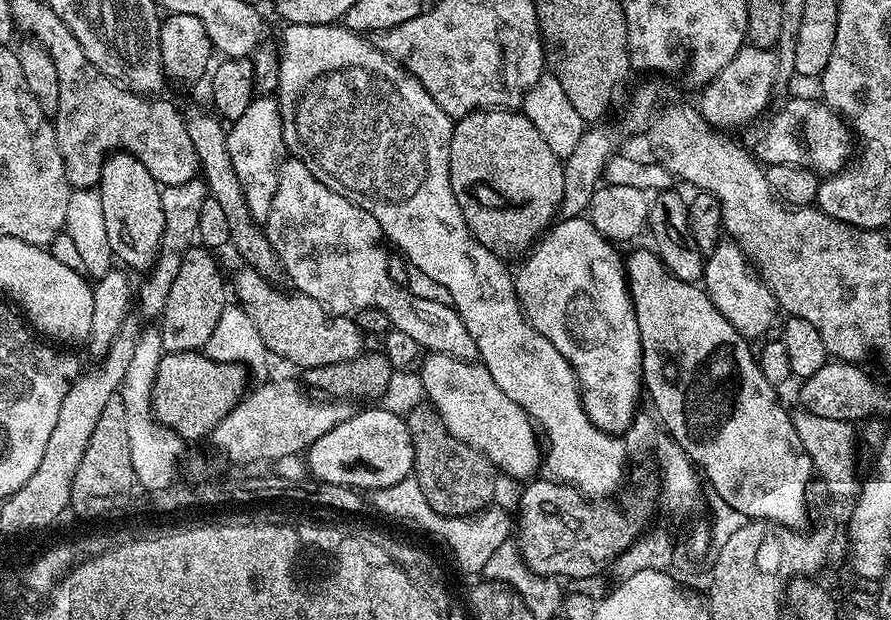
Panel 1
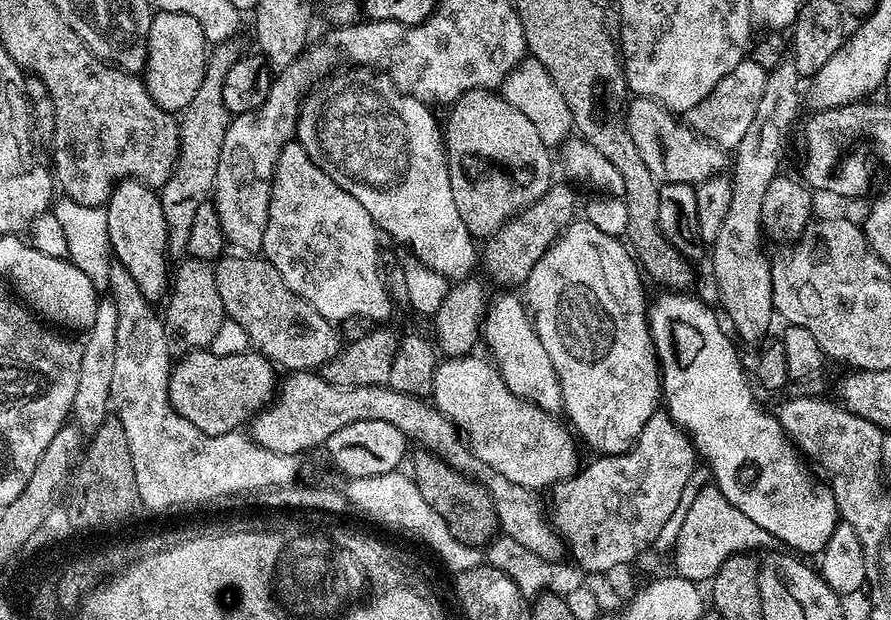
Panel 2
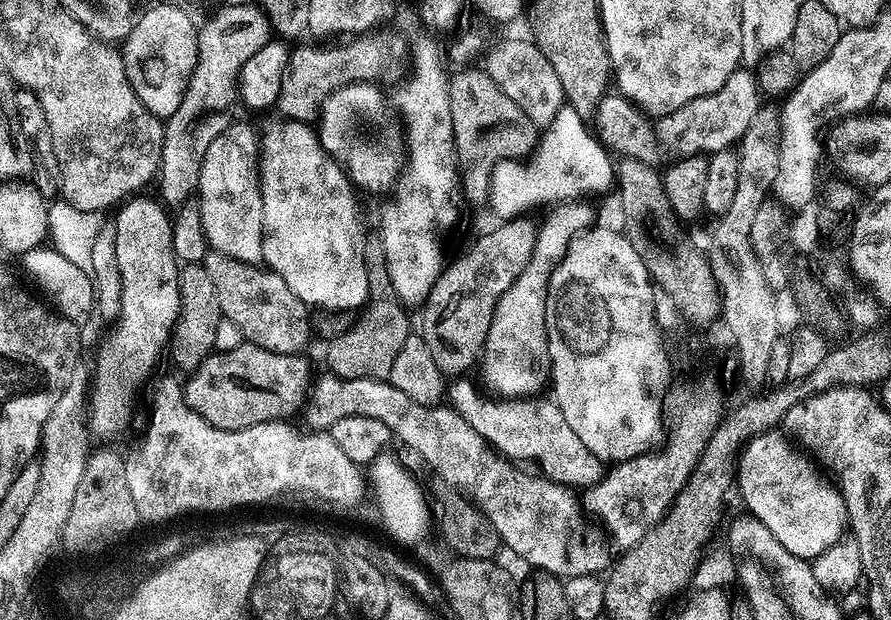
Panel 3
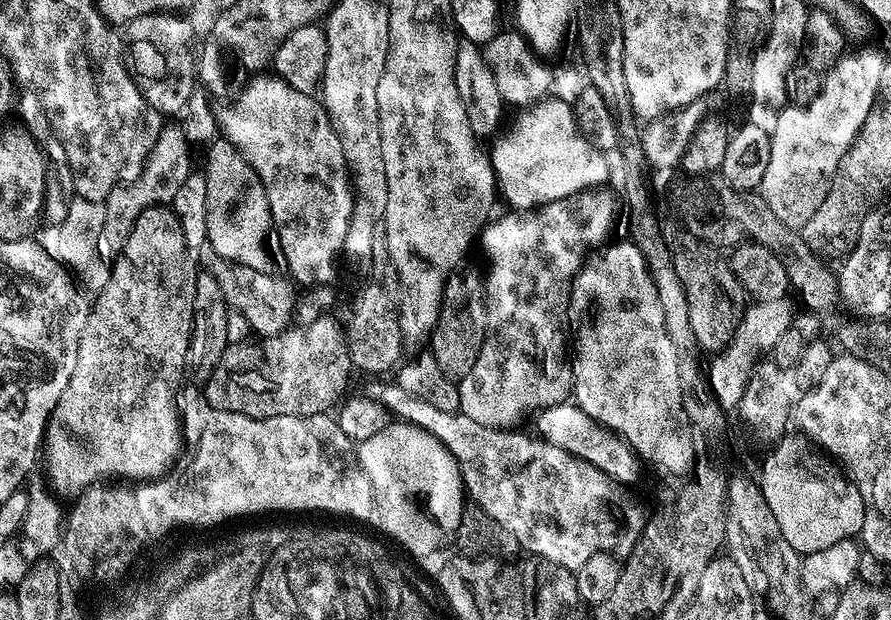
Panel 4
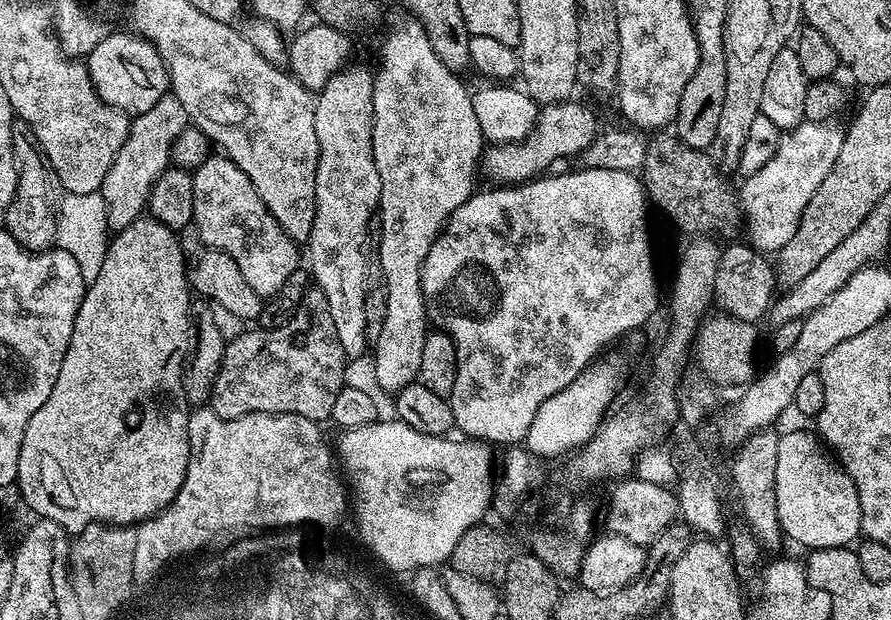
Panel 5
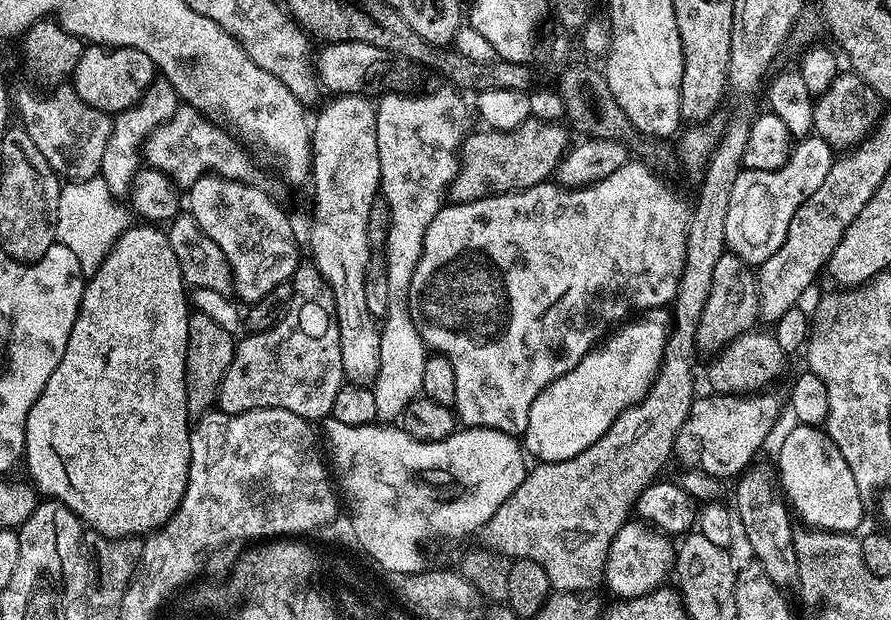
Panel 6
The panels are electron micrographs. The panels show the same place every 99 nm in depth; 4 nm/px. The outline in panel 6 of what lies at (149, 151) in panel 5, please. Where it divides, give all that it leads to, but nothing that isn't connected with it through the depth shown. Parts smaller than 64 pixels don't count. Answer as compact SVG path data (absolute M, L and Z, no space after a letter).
M157 75L136 104L115 113L110 142L106 142L106 163L100 170L100 176L110 186L113 196L127 197L131 180L142 164L144 141L156 127L169 120L181 104L174 86L170 86L165 76Z

